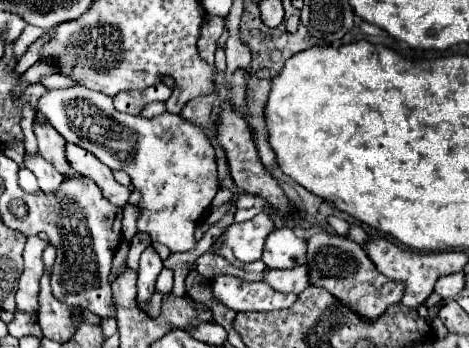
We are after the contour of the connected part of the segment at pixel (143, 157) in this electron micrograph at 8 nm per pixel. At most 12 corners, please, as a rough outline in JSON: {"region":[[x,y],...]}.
{"region":[[83,86],[39,108],[141,190],[137,228],[171,252],[217,194],[207,134],[121,114]]}

